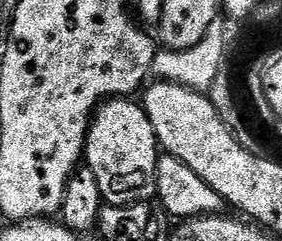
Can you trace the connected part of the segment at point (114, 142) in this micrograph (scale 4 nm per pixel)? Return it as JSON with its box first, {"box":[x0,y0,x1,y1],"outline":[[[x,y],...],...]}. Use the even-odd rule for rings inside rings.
{"box":[84,98,160,206],"outline":[[[111,98],[99,105],[95,110],[93,119],[90,124],[90,130],[86,133],[86,152],[84,155],[84,165],[88,168],[92,168],[92,176],[96,176],[96,180],[100,184],[100,192],[102,193],[103,203],[112,206],[131,206],[137,202],[150,202],[156,195],[156,164],[160,157],[160,147],[158,144],[158,137],[156,132],[152,128],[150,118],[146,114],[145,109],[141,105],[138,106],[134,103],[134,100],[130,98]]]}

